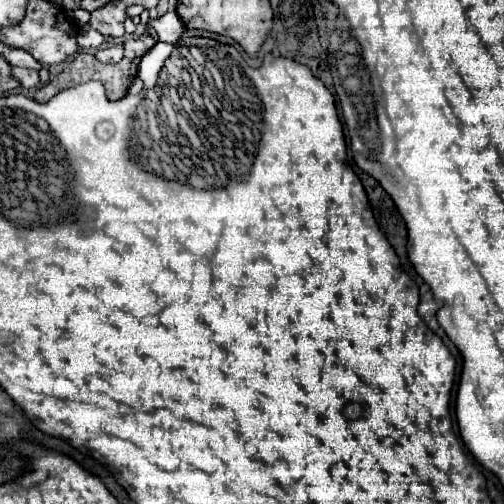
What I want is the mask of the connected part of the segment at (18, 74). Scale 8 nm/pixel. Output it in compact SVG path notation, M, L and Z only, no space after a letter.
M13 68L11 74L13 74L13 78L19 80L19 84L21 84L23 88L35 88L35 86L39 86L39 72L37 72L37 70Z

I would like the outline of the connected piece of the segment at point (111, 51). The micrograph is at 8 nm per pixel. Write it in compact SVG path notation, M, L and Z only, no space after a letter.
M111 46L111 48L99 48L97 50L97 60L103 64L113 64L123 58L123 48L121 46Z

